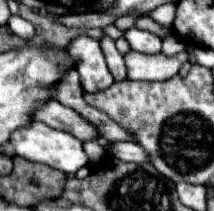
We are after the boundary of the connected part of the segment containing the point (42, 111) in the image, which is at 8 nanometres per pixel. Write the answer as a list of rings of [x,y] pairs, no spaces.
[[[49,99],[45,103],[41,103],[35,111],[33,111],[33,121],[41,121],[53,129],[61,129],[67,131],[71,135],[75,135],[81,141],[89,141],[97,137],[97,131],[91,123],[87,123],[83,117],[79,117],[71,107],[61,105],[55,99]]]

